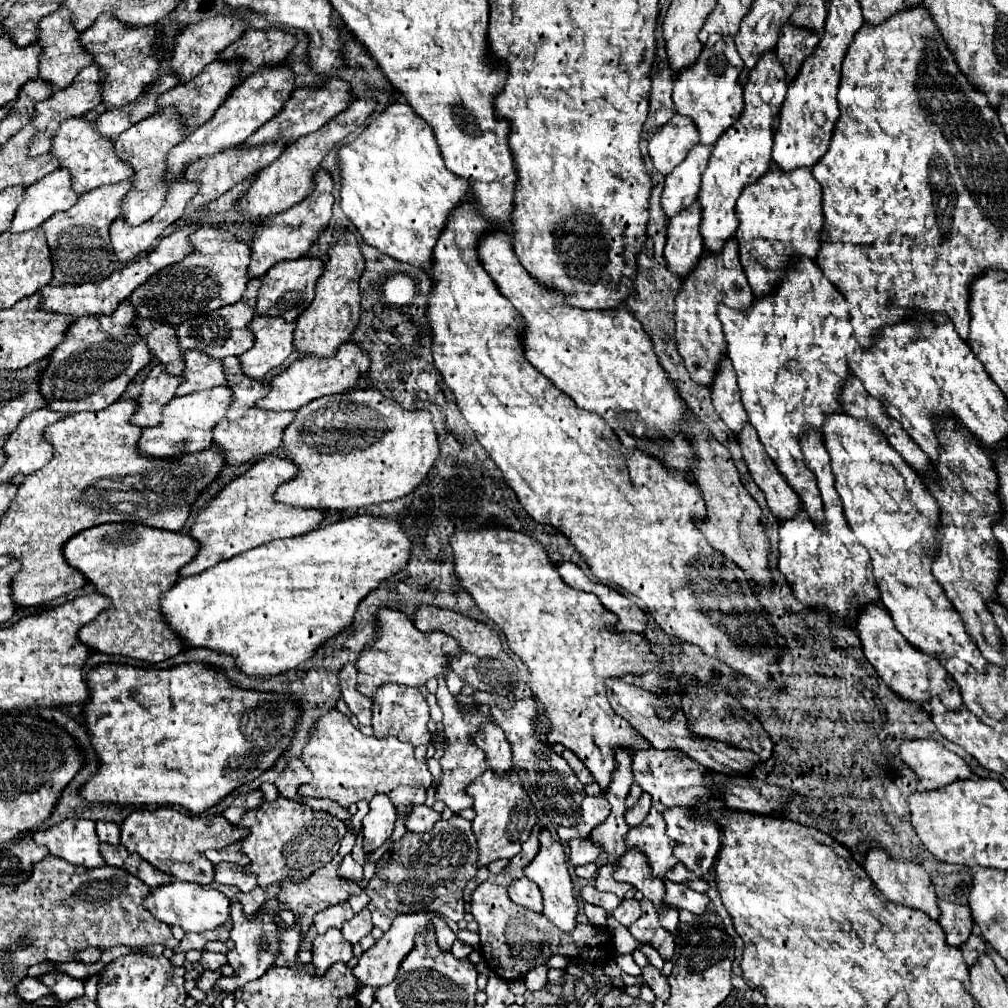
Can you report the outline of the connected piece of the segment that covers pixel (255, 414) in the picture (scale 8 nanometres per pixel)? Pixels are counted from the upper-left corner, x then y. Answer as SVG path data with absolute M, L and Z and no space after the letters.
M252 407L244 419L238 421L224 421L220 425L216 425L214 431L214 445L222 447L226 451L226 463L228 465L242 465L254 459L260 459L264 455L268 455L270 451L278 449L284 437L284 429L292 423L294 419L294 411L282 411L282 413L274 413L274 411L258 411L256 407Z

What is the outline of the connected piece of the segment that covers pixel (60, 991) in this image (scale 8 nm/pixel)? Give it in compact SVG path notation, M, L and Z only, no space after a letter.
M48 973L44 977L40 977L40 981L48 987L52 987L54 995L60 999L60 1001L74 1001L74 999L80 999L84 995L84 981L80 979L74 979L66 973Z

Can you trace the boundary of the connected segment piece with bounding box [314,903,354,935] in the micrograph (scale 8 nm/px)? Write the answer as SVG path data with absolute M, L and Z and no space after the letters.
M340 903L336 907L328 907L324 911L320 911L314 919L314 927L318 929L318 933L326 933L330 927L336 927L336 929L342 929L342 925L346 921L350 921L354 917L354 911L350 909L348 903Z

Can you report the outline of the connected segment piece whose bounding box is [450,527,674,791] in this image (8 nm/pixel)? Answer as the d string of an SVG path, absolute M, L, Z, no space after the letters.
M496 528L495 531L491 531L490 538L483 538L479 532L479 530L474 532L457 532L452 539L450 539L450 545L452 545L452 549L454 549L454 555L456 555L456 559L454 559L454 571L456 571L456 575L460 577L460 585L474 597L474 601L478 603L478 607L494 621L494 623L498 623L498 627L504 631L504 635L506 635L506 639L508 639L508 647L528 665L528 669L530 669L530 673L532 673L532 691L534 691L534 697L536 697L536 701L538 703L542 703L542 709L546 711L546 715L548 715L548 719L550 719L550 723L552 723L552 731L548 733L548 741L550 743L560 743L560 745L564 745L566 749L570 749L586 767L588 767L588 771L594 775L594 779L596 779L596 783L600 785L600 789L602 791L606 791L608 787L610 787L610 781L612 781L612 773L618 769L618 761L616 761L616 757L614 757L614 751L616 749L628 749L628 751L640 751L640 749L650 749L652 745L630 725L630 723L626 723L620 715L616 715L616 711L610 707L610 701L608 701L608 695L606 695L606 681L608 679L622 679L622 677L626 677L626 675L644 675L644 673L664 673L668 679L672 677L672 667L670 665L666 665L658 655L654 655L652 653L652 643L644 637L644 635L628 635L628 633L616 633L612 627L616 625L616 615L612 615L608 609L604 609L604 605L602 603L598 603L598 599L592 595L592 593L584 593L584 591L576 591L576 589L572 589L572 587L568 587L568 585L564 585L564 581L560 579L560 575L558 575L558 571L556 571L556 567L548 561L548 557L546 557L546 553L542 551L542 545L540 543L536 543L534 539L530 539L528 535L524 535L524 533L516 533L516 531L510 531L508 528Z

